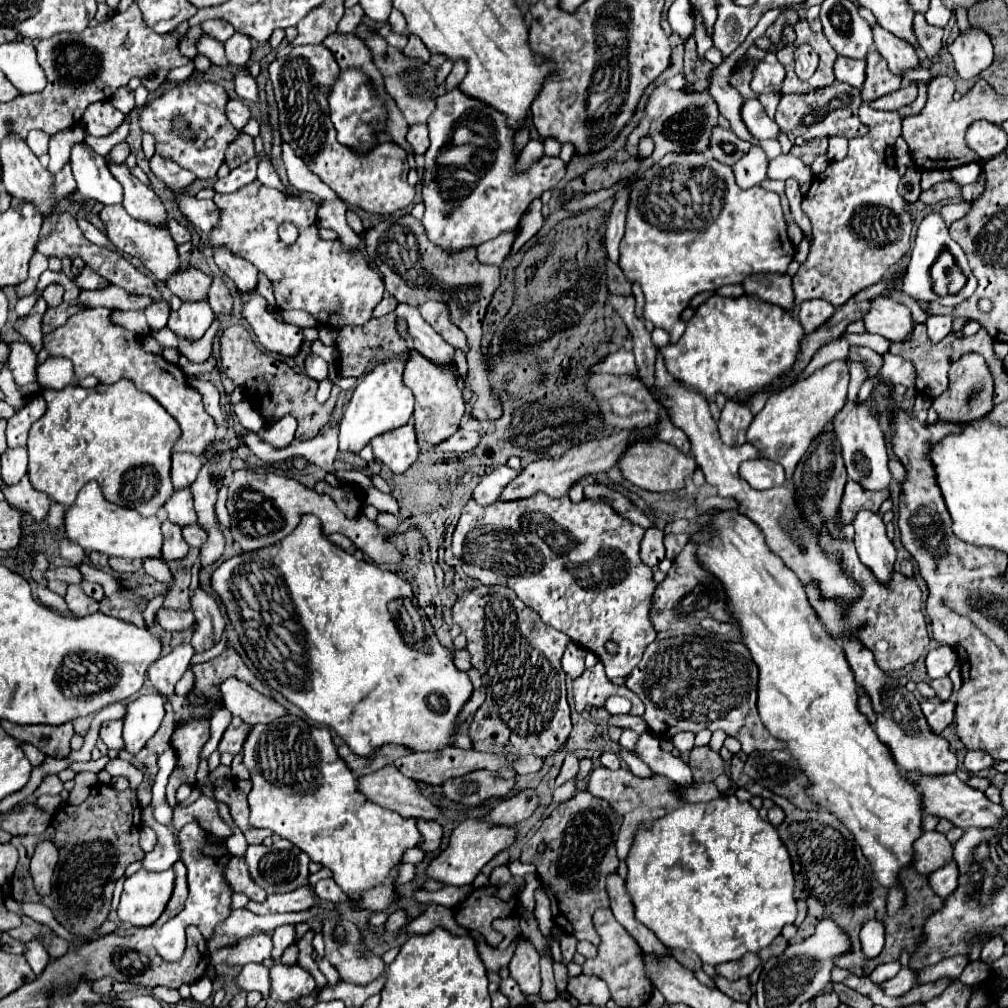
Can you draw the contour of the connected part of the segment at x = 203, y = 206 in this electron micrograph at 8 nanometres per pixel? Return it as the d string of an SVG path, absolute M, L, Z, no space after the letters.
M176 194L176 204L182 216L202 232L210 232L218 224L220 212L212 200L198 200L190 194Z

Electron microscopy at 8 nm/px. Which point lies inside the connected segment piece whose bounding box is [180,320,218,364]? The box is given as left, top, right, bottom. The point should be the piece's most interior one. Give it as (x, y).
(200, 351)

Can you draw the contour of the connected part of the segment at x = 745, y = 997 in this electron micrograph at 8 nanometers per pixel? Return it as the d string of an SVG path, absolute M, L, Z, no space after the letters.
M714 974L712 980L714 980L714 984L716 984L716 986L726 994L726 996L730 996L730 998L734 998L734 1000L748 1002L750 996L752 996L752 988L750 988L748 978L742 978L742 980L732 982L732 980L726 980L726 978Z

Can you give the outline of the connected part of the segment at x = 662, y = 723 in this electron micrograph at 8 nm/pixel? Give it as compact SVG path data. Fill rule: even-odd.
M684 634L682 638L666 638L666 640L654 640L632 674L628 674L628 680L624 680L626 688L636 692L640 700L646 704L646 712L642 720L648 726L650 734L656 734L656 738L670 740L674 734L690 730L700 732L704 728L708 730L724 730L728 736L734 736L742 742L742 748L746 754L750 752L772 752L772 750L784 750L786 744L778 738L774 738L764 724L760 722L758 710L756 710L756 688L758 688L758 668L750 656L750 650L744 644L734 644L720 640L718 636L700 636L700 634ZM672 664L676 664L678 674L672 674Z

